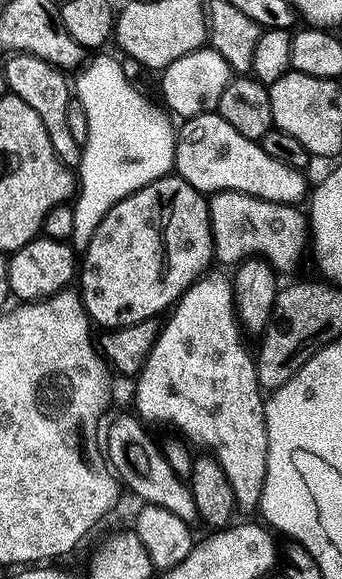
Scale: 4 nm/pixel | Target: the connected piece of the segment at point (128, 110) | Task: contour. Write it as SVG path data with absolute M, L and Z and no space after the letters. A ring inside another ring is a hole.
M108 53L97 54L93 58L97 59L92 59L74 79L75 98L79 106L80 103L84 106L84 115L88 118L88 143L86 139L82 147L84 159L78 168L74 233L70 240L80 253L88 250L98 225L102 225L106 213L110 213L114 205L154 181L169 178L176 163L173 120L129 81L119 58L111 59L104 54Z

